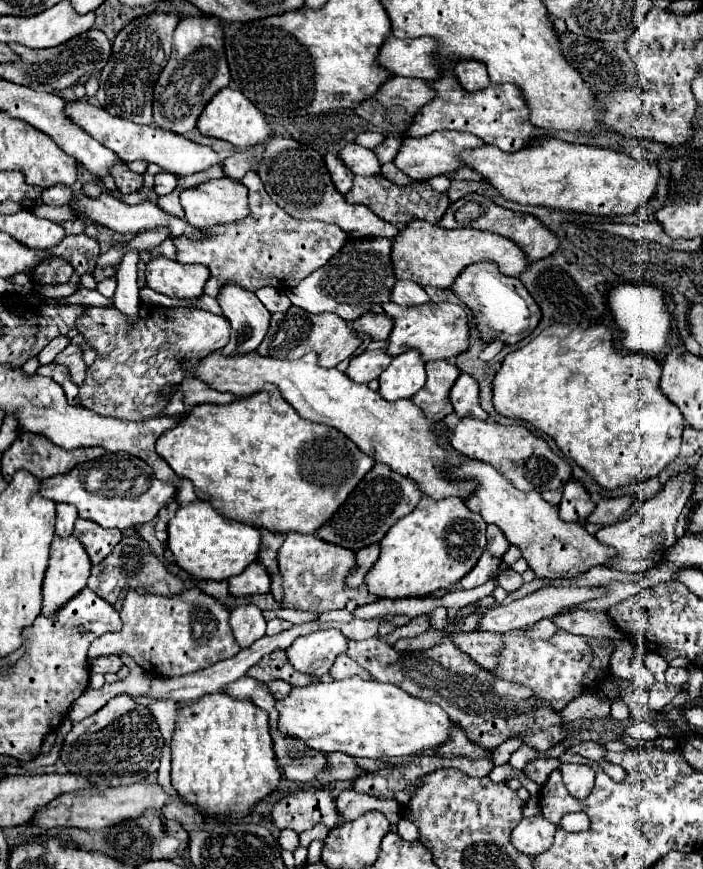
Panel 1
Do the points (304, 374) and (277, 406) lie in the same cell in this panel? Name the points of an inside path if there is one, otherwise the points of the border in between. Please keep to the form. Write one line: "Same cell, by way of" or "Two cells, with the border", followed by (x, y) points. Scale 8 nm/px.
Two cells, with the border (239, 398), (253, 396), (253, 394), (262, 392), (266, 385), (274, 384), (289, 401), (289, 404), (295, 408), (299, 416), (315, 423)

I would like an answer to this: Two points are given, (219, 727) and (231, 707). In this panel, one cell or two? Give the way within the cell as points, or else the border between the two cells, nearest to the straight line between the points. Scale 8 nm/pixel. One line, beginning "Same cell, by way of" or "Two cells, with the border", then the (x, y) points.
Same cell, by way of (223, 710)

